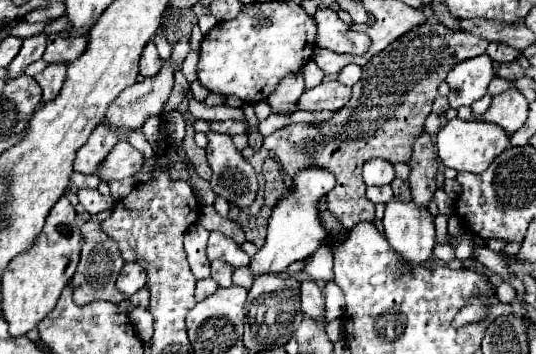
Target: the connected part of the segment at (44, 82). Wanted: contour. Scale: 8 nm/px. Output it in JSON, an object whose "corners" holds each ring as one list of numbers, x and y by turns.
{"corners":[[57,63,57,65,47,65,45,71,35,75,35,81,43,89,43,101,41,103,49,103,61,93,61,87,65,83,65,71,67,71,67,67,63,63]]}

